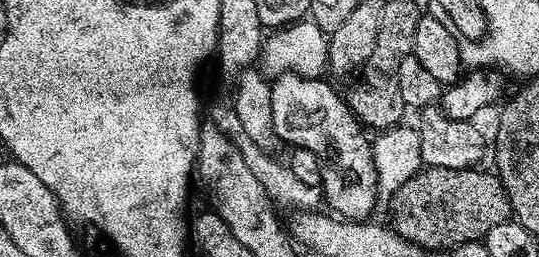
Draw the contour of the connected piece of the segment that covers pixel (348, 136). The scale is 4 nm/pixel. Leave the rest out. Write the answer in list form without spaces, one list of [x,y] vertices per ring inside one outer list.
[[[289,72],[276,77],[270,85],[273,128],[282,143],[310,150],[318,158],[322,199],[327,208],[342,219],[366,221],[379,188],[372,143],[365,138],[363,126],[346,99],[323,81]]]

